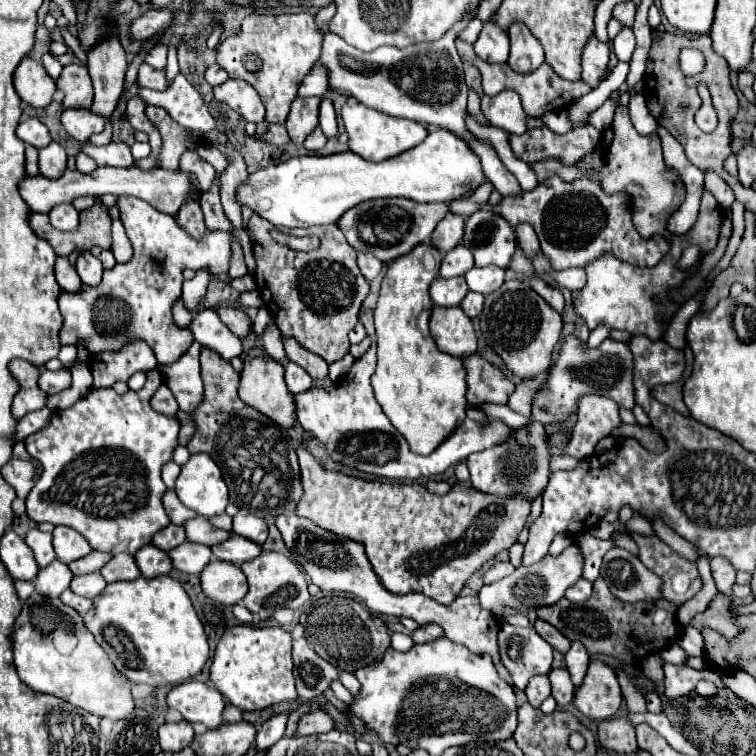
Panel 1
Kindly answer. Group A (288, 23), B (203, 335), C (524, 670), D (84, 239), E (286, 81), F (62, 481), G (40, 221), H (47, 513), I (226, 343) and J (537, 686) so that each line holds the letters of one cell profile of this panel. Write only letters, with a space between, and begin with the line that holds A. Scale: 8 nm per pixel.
A E
B I
C
D G
F H
J

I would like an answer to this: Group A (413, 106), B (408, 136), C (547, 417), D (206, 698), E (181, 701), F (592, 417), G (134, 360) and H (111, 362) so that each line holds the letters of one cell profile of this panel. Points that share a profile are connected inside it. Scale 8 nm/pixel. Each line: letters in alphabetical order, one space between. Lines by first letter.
A
B
C
D E
F
G H

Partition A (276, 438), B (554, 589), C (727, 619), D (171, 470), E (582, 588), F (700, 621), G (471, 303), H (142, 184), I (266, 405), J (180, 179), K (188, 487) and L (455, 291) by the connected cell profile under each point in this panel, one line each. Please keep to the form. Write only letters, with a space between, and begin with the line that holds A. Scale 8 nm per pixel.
A
B
C F
D
E
G
H J
I
K
L

